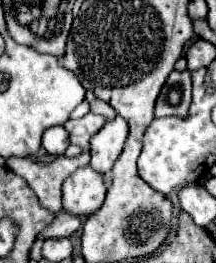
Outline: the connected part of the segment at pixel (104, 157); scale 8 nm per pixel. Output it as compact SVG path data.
M115 117L113 121L107 121L99 133L95 133L91 137L91 163L89 165L97 173L107 175L113 169L117 157L123 151L127 131L129 131L129 127L127 127L125 119Z

